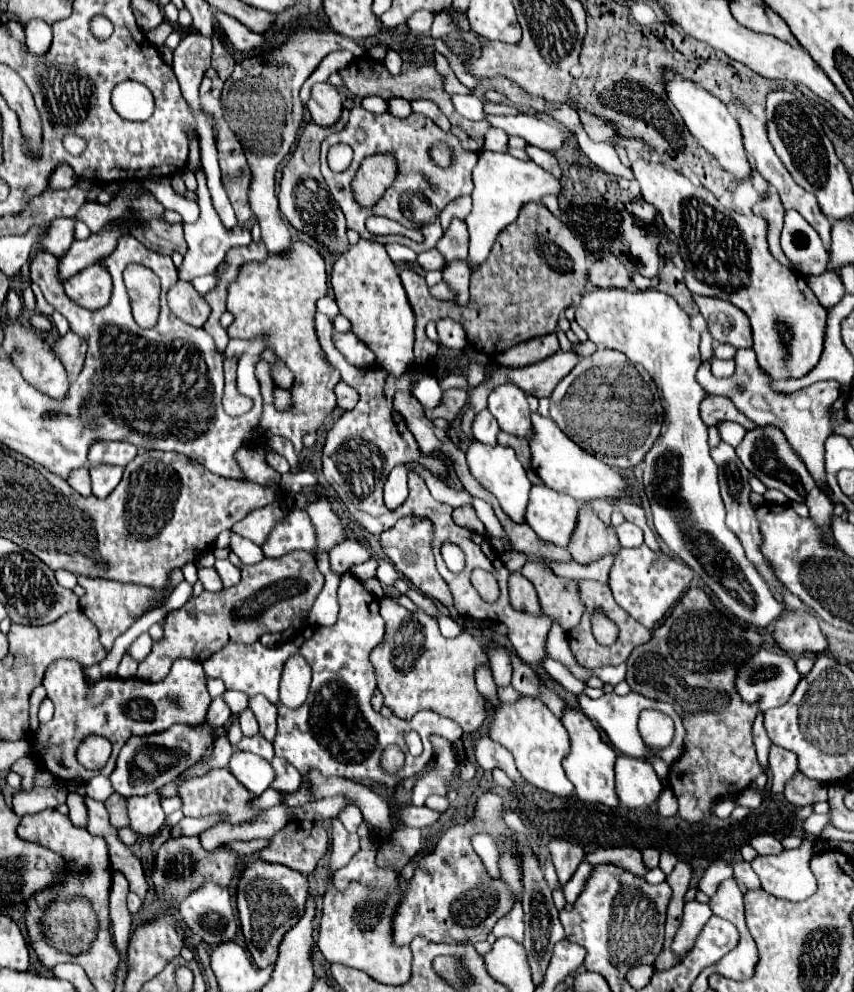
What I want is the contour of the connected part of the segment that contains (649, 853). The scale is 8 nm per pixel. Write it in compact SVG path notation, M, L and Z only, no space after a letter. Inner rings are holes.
M647 847L647 849L643 851L643 861L645 861L645 865L647 865L649 869L657 867L657 865L659 865L659 855L661 855L661 851L659 851L657 847Z

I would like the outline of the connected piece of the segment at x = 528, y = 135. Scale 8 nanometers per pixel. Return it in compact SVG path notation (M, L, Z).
M521 113L517 117L487 115L487 121L491 123L491 127L503 129L507 135L523 137L525 141L529 141L531 145L535 145L539 149L559 149L567 141L567 137L575 135L575 131L571 131L567 127L551 125L551 123L537 119L535 115L525 115L525 113Z

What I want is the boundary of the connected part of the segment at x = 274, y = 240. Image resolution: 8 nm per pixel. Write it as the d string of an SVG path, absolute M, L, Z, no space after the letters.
M297 27L299 33L285 39L279 47L267 49L257 57L247 57L235 65L235 71L225 81L221 93L221 107L223 117L229 123L231 131L243 145L249 169L251 169L251 183L249 183L249 207L255 213L263 241L271 255L285 251L291 243L291 233L283 223L277 197L275 197L275 173L279 163L289 155L297 143L297 135L303 127L303 103L299 99L299 89L307 81L307 77L317 69L325 55L337 49L347 49L355 57L361 57L365 50L358 46L357 41L339 35L335 31L313 31L309 27Z

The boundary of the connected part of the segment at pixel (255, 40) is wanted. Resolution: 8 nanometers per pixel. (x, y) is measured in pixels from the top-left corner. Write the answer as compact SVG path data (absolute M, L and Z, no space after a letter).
M217 11L215 13L215 21L223 29L223 33L229 37L229 41L233 43L233 47L239 49L239 51L247 51L247 49L253 49L253 47L257 47L257 45L263 43L263 35L253 33L243 23L239 23L237 19L233 19L233 17L225 15L225 13Z

